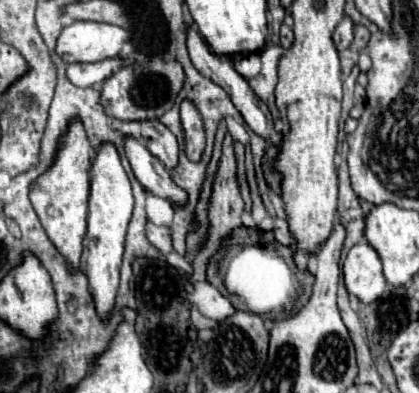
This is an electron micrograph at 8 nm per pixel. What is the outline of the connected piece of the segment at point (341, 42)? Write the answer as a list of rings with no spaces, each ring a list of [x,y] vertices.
[[[344,16],[344,18],[340,20],[340,24],[336,26],[332,38],[334,38],[334,44],[336,44],[336,48],[338,48],[340,52],[346,50],[346,48],[350,46],[352,38],[354,38],[354,20],[352,20],[350,16]]]

